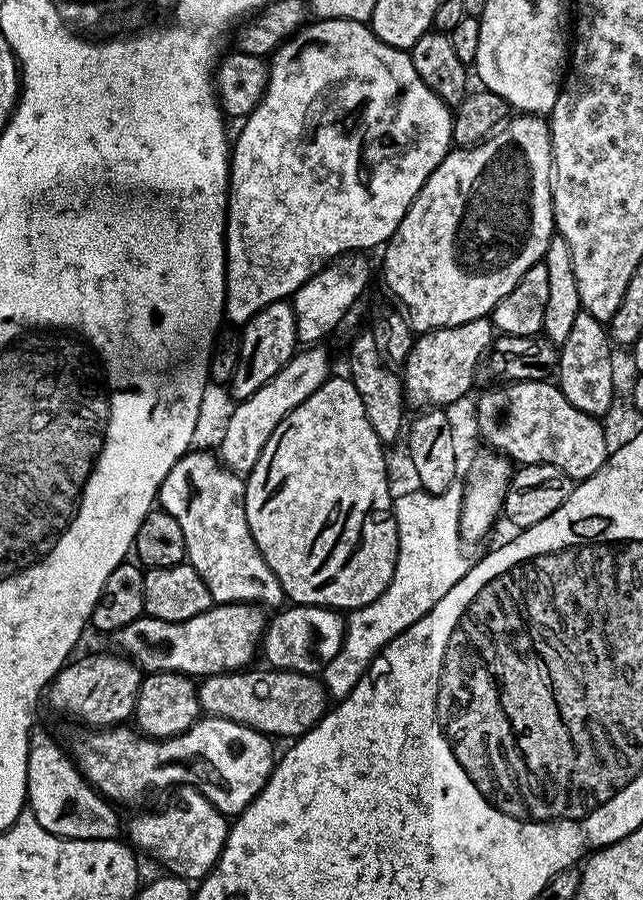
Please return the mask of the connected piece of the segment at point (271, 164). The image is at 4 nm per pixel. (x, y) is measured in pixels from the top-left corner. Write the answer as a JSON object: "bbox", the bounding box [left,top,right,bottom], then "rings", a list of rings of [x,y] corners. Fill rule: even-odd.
{"bbox":[224,19,454,326],"rings":[[[317,19],[315,22],[309,22],[300,29],[296,35],[292,36],[285,42],[280,49],[273,52],[270,57],[268,66],[268,85],[264,91],[264,97],[258,102],[258,106],[250,115],[243,117],[240,133],[235,133],[234,143],[230,148],[230,167],[228,170],[228,221],[226,222],[226,230],[224,231],[224,315],[227,323],[232,326],[243,326],[247,324],[250,318],[254,318],[254,314],[258,314],[266,306],[270,306],[279,300],[288,300],[295,294],[303,284],[305,284],[316,272],[321,272],[329,262],[335,261],[337,258],[355,253],[357,250],[368,250],[364,248],[379,249],[389,238],[398,230],[398,226],[402,222],[402,218],[406,214],[406,210],[414,202],[414,198],[418,194],[418,190],[422,190],[422,186],[426,182],[426,178],[430,178],[430,174],[440,165],[442,158],[447,156],[453,147],[452,142],[452,118],[454,112],[449,105],[444,103],[442,97],[430,90],[426,83],[422,82],[418,73],[414,70],[414,64],[411,62],[409,53],[402,48],[394,46],[386,46],[386,42],[382,42],[382,38],[378,38],[371,27],[362,20],[322,20]]]}

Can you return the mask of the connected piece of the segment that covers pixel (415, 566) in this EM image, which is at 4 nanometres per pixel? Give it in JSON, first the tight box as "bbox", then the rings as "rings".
{"bbox":[323,486,470,701],"rings":[[[456,486],[438,494],[415,491],[404,492],[401,496],[399,493],[392,506],[392,514],[396,517],[398,554],[390,586],[386,586],[374,602],[347,613],[342,646],[323,670],[324,688],[333,701],[345,700],[380,651],[398,634],[414,626],[414,622],[425,616],[450,586],[468,573],[470,559],[464,553],[466,545],[460,538],[463,491]]]}

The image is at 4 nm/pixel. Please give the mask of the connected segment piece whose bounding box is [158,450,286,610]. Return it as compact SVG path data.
M189 450L166 474L160 487L159 507L170 518L182 526L182 535L186 538L186 560L206 582L206 590L210 590L213 601L217 604L259 604L268 610L276 610L285 603L286 597L278 578L266 566L266 558L258 550L254 538L250 534L250 526L246 522L246 506L244 505L245 477L232 472L220 462L219 455L208 452Z

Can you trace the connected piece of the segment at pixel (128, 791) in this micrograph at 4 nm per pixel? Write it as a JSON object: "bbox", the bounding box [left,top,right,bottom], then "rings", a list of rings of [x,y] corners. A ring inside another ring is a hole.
{"bbox":[67,715,274,818],"rings":[[[205,715],[182,734],[168,740],[145,738],[132,726],[80,731],[84,732],[74,733],[69,738],[67,747],[85,779],[107,801],[117,805],[140,804],[147,798],[148,792],[155,788],[168,788],[171,784],[176,784],[175,786],[197,788],[219,812],[232,818],[243,812],[246,806],[250,806],[253,798],[266,786],[274,767],[273,741],[269,737],[263,732],[247,728],[238,722],[230,722],[221,716]]]}

